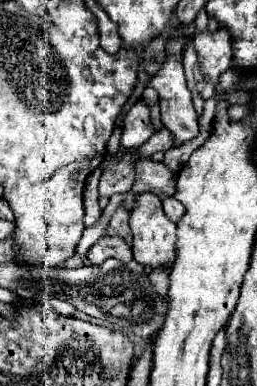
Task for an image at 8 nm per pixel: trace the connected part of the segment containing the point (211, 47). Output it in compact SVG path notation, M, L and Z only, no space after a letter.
M218 29L216 33L200 33L194 37L194 47L198 51L202 71L216 85L216 93L222 93L218 89L218 75L230 69L230 59L232 59L230 35L226 33L226 29Z

